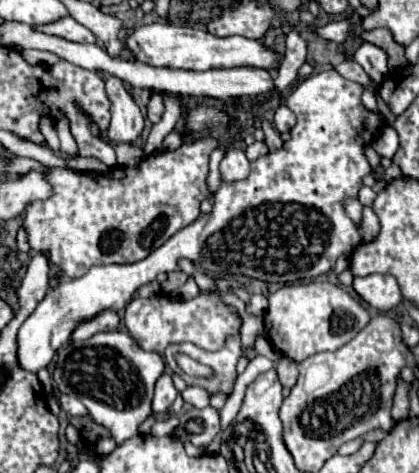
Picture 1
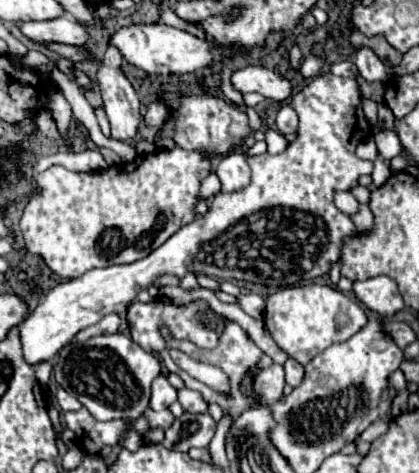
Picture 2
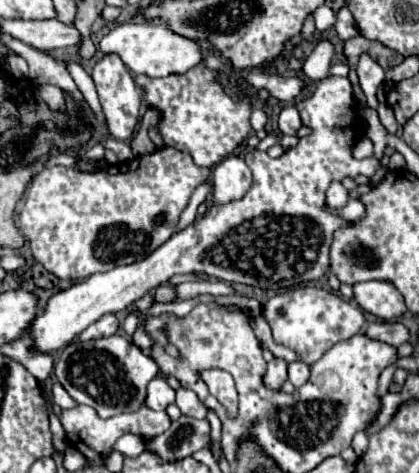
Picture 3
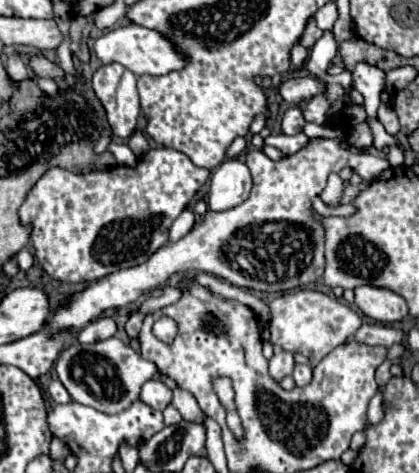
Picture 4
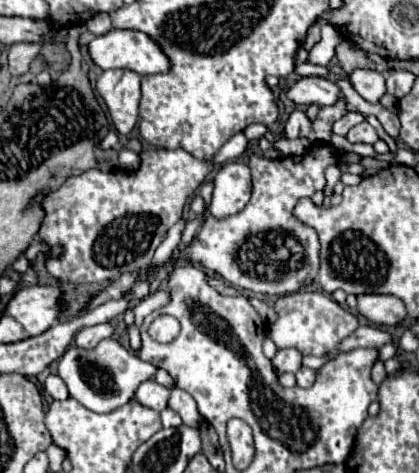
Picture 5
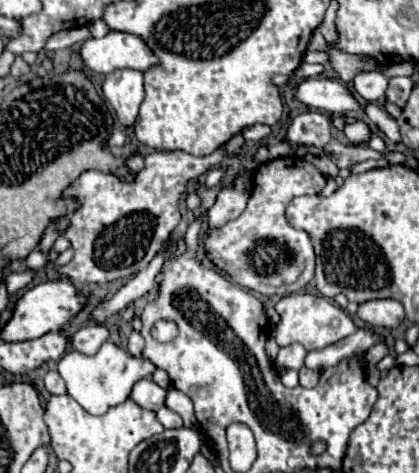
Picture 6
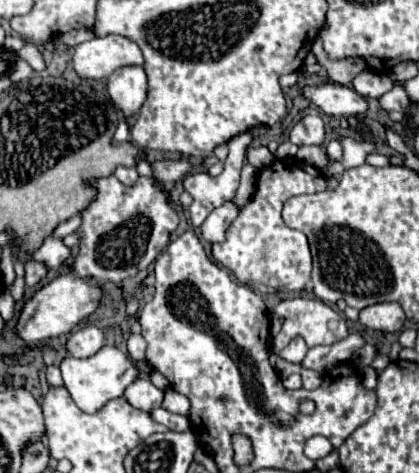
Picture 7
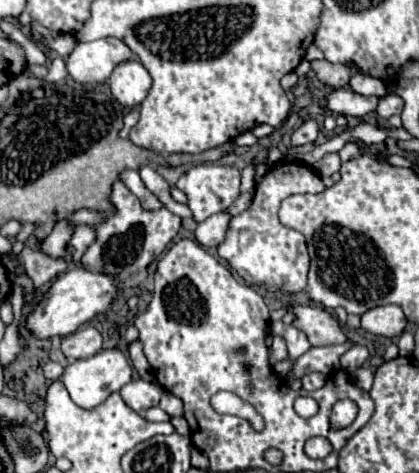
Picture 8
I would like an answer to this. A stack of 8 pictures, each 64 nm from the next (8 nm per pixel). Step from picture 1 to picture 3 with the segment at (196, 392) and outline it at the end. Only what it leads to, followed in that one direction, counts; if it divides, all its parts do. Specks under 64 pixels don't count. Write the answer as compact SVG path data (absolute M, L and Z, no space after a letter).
M178 388L178 390L176 390L176 406L180 408L180 412L182 412L184 416L206 418L206 408L200 404L198 396L196 396L192 390Z

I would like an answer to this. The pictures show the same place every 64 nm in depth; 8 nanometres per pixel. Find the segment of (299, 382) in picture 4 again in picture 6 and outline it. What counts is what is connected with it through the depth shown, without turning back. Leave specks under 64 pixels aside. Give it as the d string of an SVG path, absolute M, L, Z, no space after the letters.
M300 368L298 370L298 374L300 374L300 386L304 386L304 388L314 388L316 384L318 384L318 378L320 378L320 374L318 372L312 372L310 368Z

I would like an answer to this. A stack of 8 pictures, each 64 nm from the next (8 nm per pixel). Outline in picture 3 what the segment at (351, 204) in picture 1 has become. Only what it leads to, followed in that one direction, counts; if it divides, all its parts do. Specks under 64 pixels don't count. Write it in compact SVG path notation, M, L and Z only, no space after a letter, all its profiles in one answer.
M332 182L326 190L326 204L330 208L340 208L348 202L348 190L340 182Z

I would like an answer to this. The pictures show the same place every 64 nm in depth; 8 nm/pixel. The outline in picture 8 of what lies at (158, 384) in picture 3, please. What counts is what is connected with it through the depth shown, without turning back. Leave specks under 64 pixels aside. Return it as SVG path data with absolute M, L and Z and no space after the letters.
M136 378L132 382L128 382L126 386L122 386L120 390L124 402L136 410L136 412L144 412L152 406L158 406L160 396L164 394L164 390L152 382L146 382L142 378Z

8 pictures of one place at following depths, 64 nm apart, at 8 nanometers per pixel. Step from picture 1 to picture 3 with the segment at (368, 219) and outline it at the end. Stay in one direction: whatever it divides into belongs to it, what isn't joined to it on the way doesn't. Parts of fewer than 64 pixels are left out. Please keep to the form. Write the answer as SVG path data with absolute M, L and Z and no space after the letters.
M350 200L346 206L342 206L342 208L324 208L324 210L328 210L330 214L334 214L334 216L340 216L340 218L344 218L344 220L348 220L348 222L352 222L352 220L360 220L360 216L364 216L364 206L358 202L358 200Z

